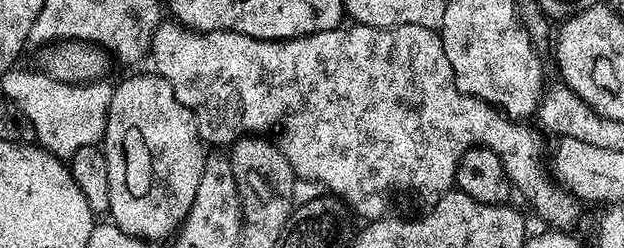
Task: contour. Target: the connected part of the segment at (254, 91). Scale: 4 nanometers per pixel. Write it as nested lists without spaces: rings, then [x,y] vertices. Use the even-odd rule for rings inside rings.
[[[163,20],[160,21],[159,27],[155,30],[155,35],[151,37],[149,58],[150,61],[153,60],[159,65],[156,67],[160,76],[165,80],[169,80],[169,84],[173,88],[173,96],[177,96],[177,100],[181,100],[181,104],[185,104],[185,108],[189,108],[189,112],[195,114],[199,136],[204,143],[210,144],[212,142],[215,145],[212,147],[227,148],[230,147],[231,143],[244,136],[273,136],[275,145],[289,160],[296,179],[308,178],[311,181],[321,181],[332,195],[341,196],[344,203],[354,213],[356,210],[363,217],[363,220],[371,220],[376,217],[375,201],[382,194],[395,194],[398,190],[412,190],[413,193],[420,194],[423,198],[434,200],[447,193],[455,186],[455,173],[459,167],[461,156],[467,150],[475,147],[482,148],[484,151],[486,151],[485,149],[492,150],[499,157],[497,159],[505,168],[512,187],[518,193],[520,190],[527,197],[528,204],[547,221],[546,225],[548,227],[558,228],[564,232],[572,229],[570,226],[579,218],[581,202],[574,194],[567,193],[562,186],[556,184],[549,177],[544,166],[544,135],[534,125],[531,127],[527,126],[531,124],[512,120],[507,115],[502,114],[497,107],[489,105],[488,102],[483,102],[480,98],[470,98],[467,94],[461,93],[455,83],[453,68],[449,68],[449,60],[445,57],[443,39],[434,29],[421,26],[393,26],[390,29],[358,24],[349,26],[338,30],[306,34],[300,38],[282,38],[274,42],[273,40],[261,40],[253,36],[245,36],[241,32],[233,32],[232,30],[209,30],[206,32],[188,30],[186,26],[181,26],[174,20],[168,20],[168,22]]]

